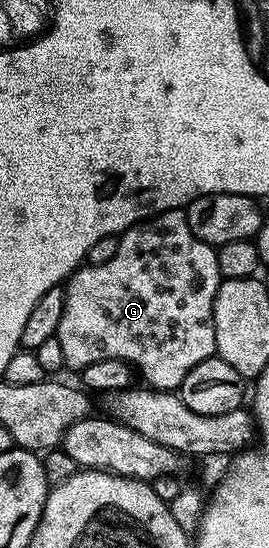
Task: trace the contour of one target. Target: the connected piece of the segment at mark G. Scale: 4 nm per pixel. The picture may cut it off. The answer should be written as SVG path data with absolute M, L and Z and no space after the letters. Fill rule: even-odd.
M183 209L167 210L161 214L157 214L145 221L138 222L129 230L119 235L120 243L118 244L118 252L111 260L106 260L106 264L98 264L97 266L89 266L87 264L80 267L71 278L67 279L64 286L64 294L66 296L66 308L62 312L62 320L56 329L56 338L62 344L62 353L65 356L65 367L70 371L82 372L90 364L98 364L98 360L106 360L107 358L121 358L124 362L131 364L145 378L147 385L153 390L167 390L169 392L179 391L182 380L186 380L186 376L194 368L198 368L198 364L202 364L202 360L213 357L216 354L216 337L214 336L214 300L216 293L222 281L220 277L220 269L218 268L218 256L216 255L217 247L211 246L208 242L204 242L198 236L194 236L194 232L188 223L188 215Z

